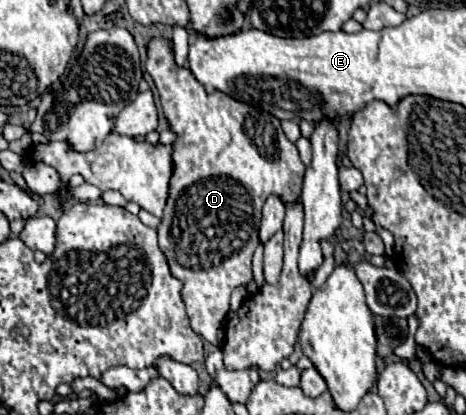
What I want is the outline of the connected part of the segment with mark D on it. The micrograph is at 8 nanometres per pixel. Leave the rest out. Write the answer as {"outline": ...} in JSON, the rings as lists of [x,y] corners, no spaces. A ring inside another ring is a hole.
{"outline":[[[150,38],[146,72],[152,76],[160,92],[162,114],[168,120],[170,130],[176,134],[176,140],[172,142],[174,168],[164,218],[158,226],[158,244],[168,260],[172,276],[182,282],[182,302],[186,304],[192,330],[204,340],[216,344],[218,322],[228,312],[232,290],[238,286],[248,286],[252,282],[250,262],[252,252],[258,246],[262,204],[270,194],[282,196],[284,202],[300,196],[304,164],[298,158],[296,146],[284,136],[280,120],[276,116],[270,116],[268,112],[262,112],[250,104],[238,102],[218,90],[208,94],[192,76],[188,66],[176,64],[170,40]]]}

